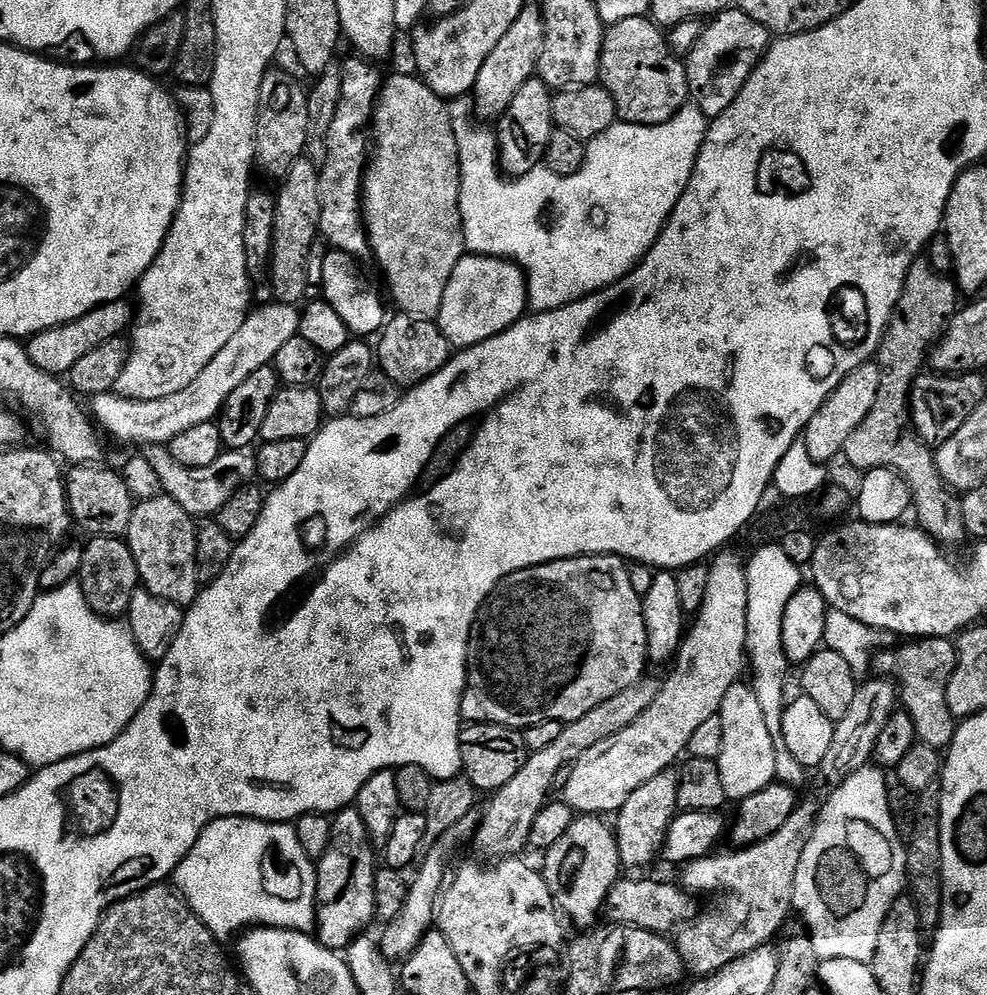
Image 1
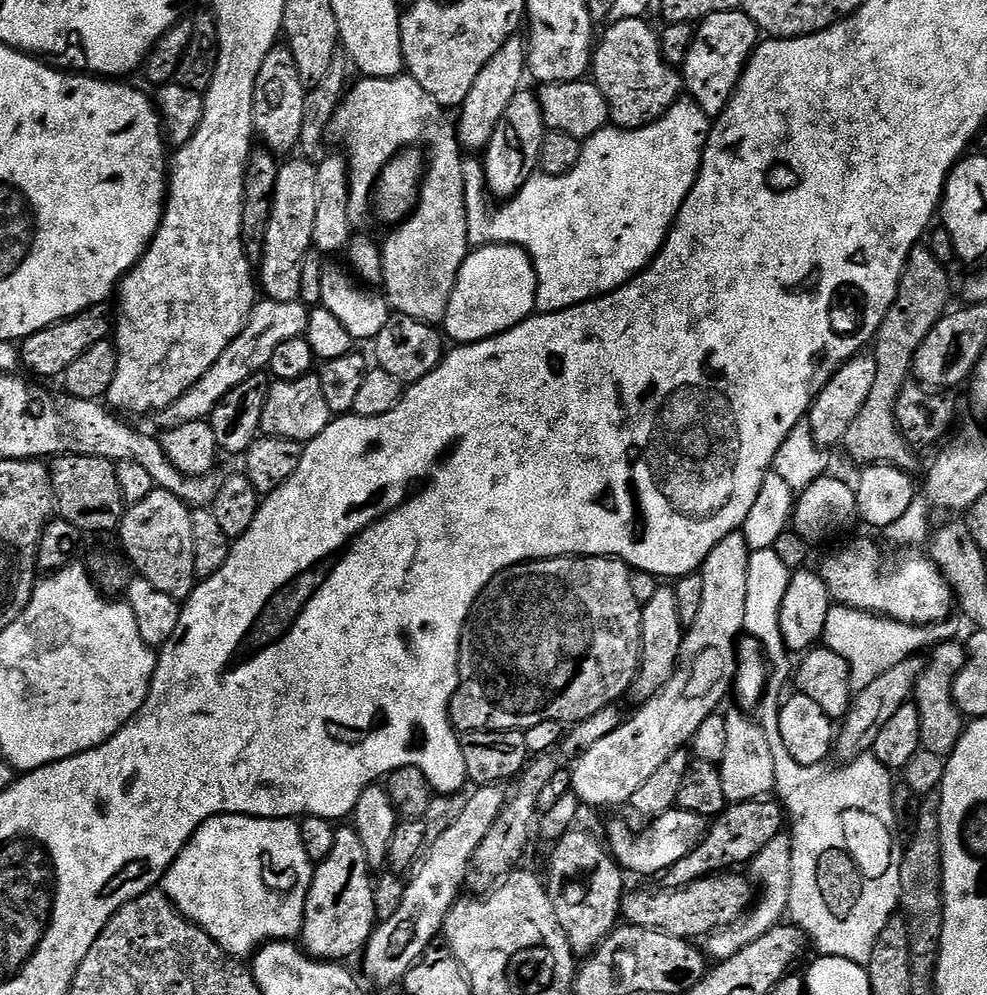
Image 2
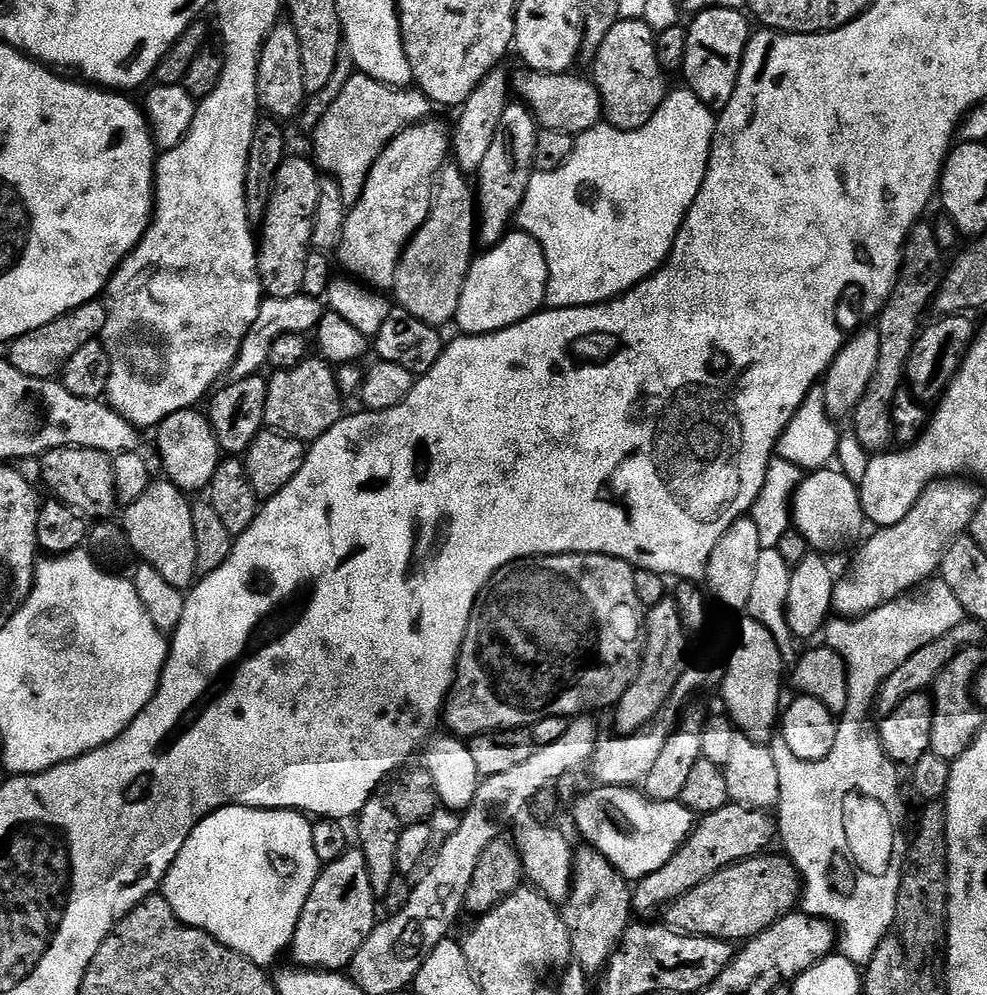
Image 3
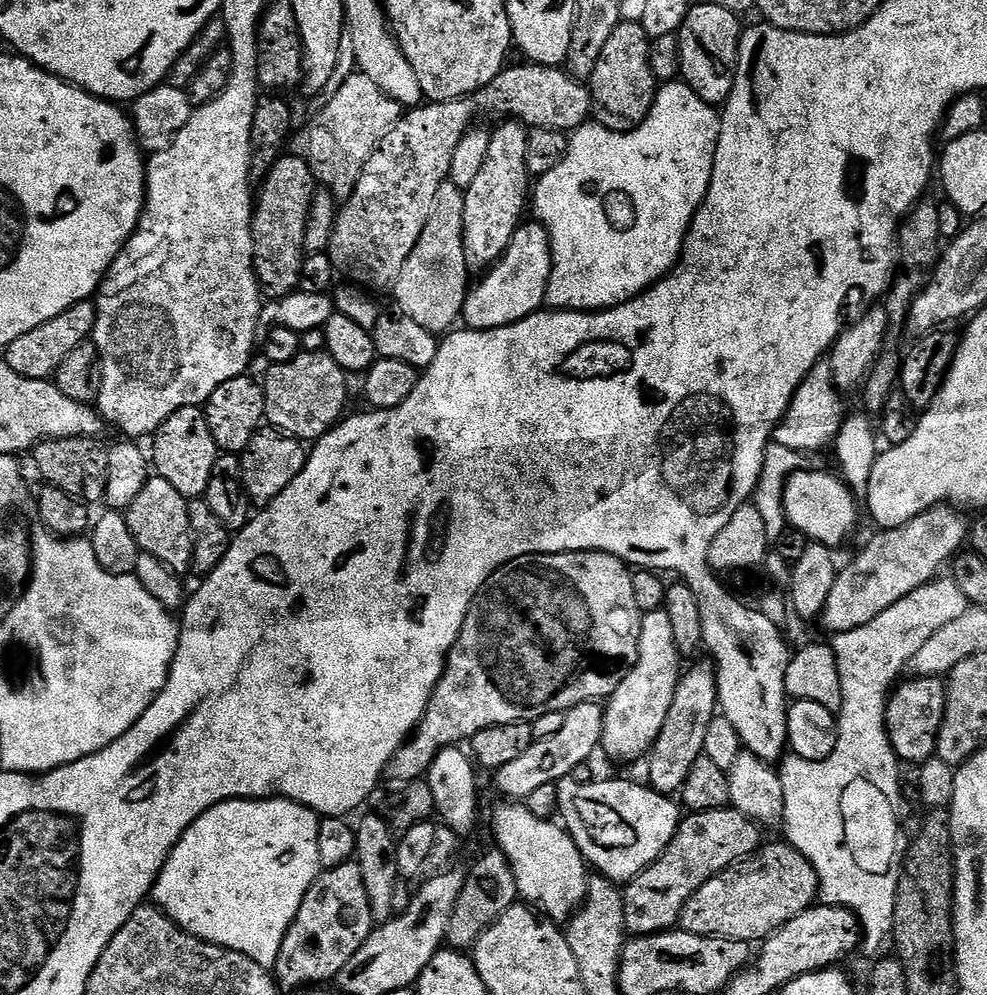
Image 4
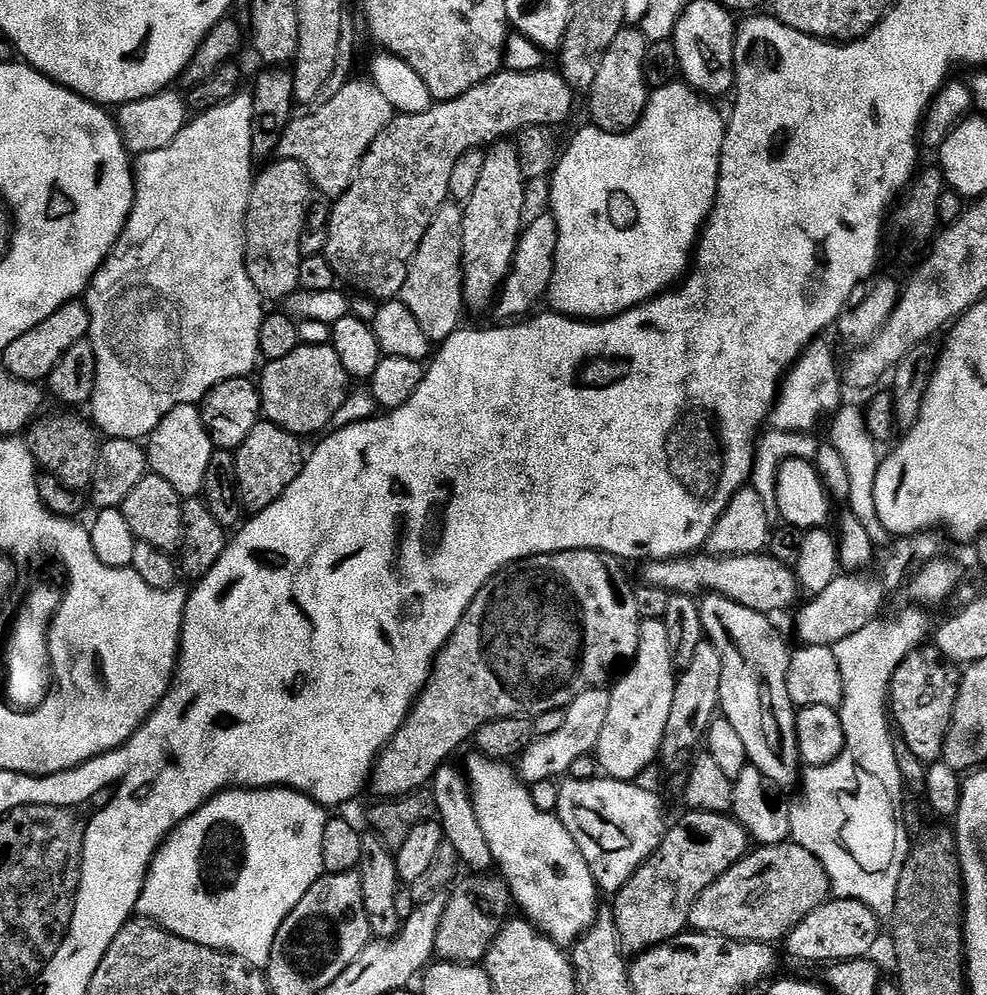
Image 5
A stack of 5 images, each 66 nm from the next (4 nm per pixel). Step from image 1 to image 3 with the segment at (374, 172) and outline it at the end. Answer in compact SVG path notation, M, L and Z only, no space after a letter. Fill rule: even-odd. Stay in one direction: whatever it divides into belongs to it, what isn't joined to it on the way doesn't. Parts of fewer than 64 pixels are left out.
M361 72L353 74L350 82L342 86L342 94L334 98L326 114L322 114L322 122L318 122L318 126L311 129L310 136L312 136L311 155L314 157L314 163L321 173L336 179L342 190L345 209L354 207L358 202L374 162L378 162L382 150L386 150L388 143L404 128L412 124L421 124L423 120L429 119L433 115L432 111L434 111L432 101L415 86L391 88ZM455 166L440 169L438 183L434 189L432 209L428 220L414 234L412 241L404 248L400 265L394 278L391 291L396 295L395 303L405 308L414 318L433 326L451 325L456 318L458 298L462 298L462 286L466 282L466 274L474 259L472 247L478 244L478 209L473 185L469 177Z

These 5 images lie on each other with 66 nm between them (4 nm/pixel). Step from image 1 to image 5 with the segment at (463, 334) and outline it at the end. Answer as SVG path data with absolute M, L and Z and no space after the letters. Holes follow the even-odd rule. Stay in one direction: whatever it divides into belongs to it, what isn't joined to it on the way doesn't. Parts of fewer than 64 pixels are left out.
M551 214L536 216L525 223L520 242L516 246L516 256L512 260L512 270L504 279L500 295L494 301L494 312L501 316L501 321L508 322L513 318L524 318L533 311L539 300L543 301L548 294L550 278L558 250L558 222ZM529 311L529 312L528 312ZM511 316L516 316L512 317ZM509 319L509 320L508 320Z

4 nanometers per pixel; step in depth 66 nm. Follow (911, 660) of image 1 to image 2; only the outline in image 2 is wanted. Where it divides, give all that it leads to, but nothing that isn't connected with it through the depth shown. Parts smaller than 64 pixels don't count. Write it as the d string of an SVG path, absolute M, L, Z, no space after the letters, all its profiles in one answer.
M959 642L938 643L931 649L932 657L921 667L920 676L916 679L914 703L922 718L923 751L949 757L960 741L960 734L966 727L965 717L960 715L958 706L952 700L952 681L962 670L968 657L965 645Z

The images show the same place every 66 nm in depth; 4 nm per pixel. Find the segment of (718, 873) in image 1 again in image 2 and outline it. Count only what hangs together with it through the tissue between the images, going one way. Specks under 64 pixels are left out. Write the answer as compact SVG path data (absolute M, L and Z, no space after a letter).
M791 835L776 836L774 842L770 842L770 846L766 846L766 850L762 850L762 854L758 854L751 860L751 868L751 879L758 882L758 895L755 897L754 907L745 912L744 917L736 923L719 928L707 937L706 952L711 959L713 956L713 961L729 960L734 954L738 954L738 950L750 946L750 942L758 942L758 938L762 938L762 934L766 934L785 919L790 902L790 882L792 881Z

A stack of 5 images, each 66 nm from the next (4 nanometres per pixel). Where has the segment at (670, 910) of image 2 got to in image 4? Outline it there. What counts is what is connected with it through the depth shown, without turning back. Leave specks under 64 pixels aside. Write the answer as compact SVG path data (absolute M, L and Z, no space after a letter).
M787 842L767 844L699 888L686 902L679 927L699 936L763 942L790 918L813 907L820 894L820 879L812 863Z

